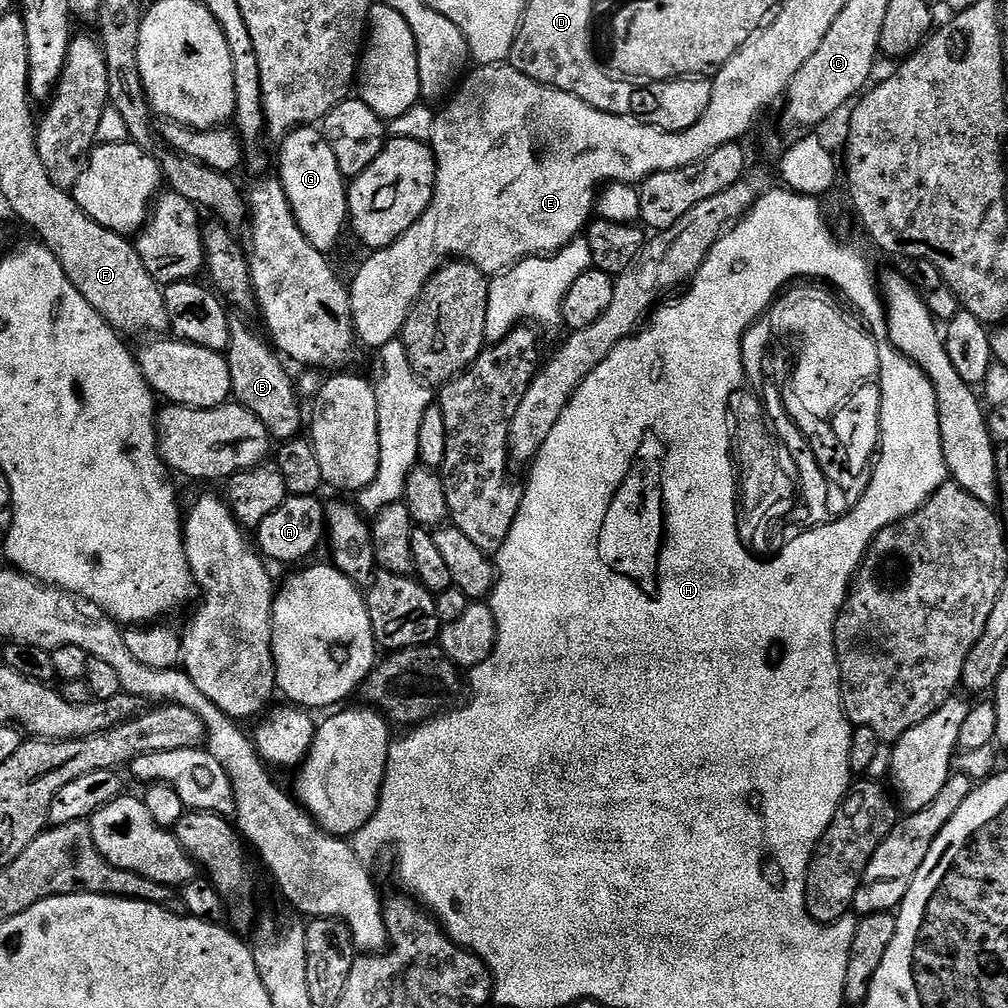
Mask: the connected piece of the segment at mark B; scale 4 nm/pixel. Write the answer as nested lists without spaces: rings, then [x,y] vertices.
[[[230,319],[230,342],[226,359],[230,366],[232,396],[235,403],[250,410],[250,414],[254,414],[254,418],[266,426],[273,441],[295,440],[301,435],[300,427],[306,424],[305,409],[304,412],[300,409],[297,381],[294,376],[292,380],[291,374],[284,369],[285,361],[278,355],[277,349],[244,320],[247,319]]]

